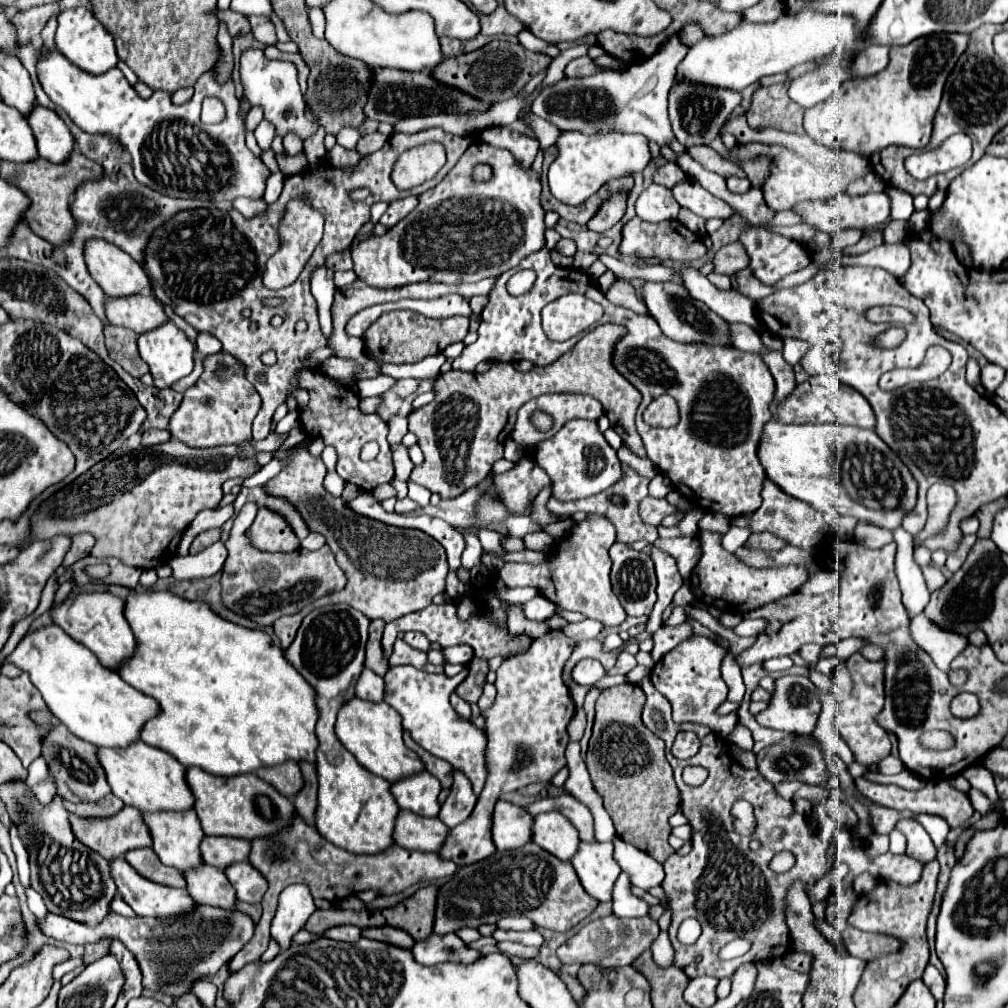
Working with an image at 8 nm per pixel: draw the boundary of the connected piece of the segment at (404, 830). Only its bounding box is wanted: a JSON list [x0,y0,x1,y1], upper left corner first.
[395,811,449,851]

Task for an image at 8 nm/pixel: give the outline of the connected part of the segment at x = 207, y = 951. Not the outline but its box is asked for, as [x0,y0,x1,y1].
[37,905,255,1001]

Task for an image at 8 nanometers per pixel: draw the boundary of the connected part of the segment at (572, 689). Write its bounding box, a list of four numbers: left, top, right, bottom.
[569,681,591,707]

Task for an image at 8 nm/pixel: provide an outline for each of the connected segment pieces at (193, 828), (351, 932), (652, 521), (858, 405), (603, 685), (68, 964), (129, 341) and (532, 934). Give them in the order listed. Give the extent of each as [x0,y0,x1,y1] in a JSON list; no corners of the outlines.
[[143,809,205,871],[323,925,361,943],[639,497,679,527],[771,375,875,429],[595,675,627,691],[53,958,83,981],[103,325,149,377],[493,929,543,947]]

